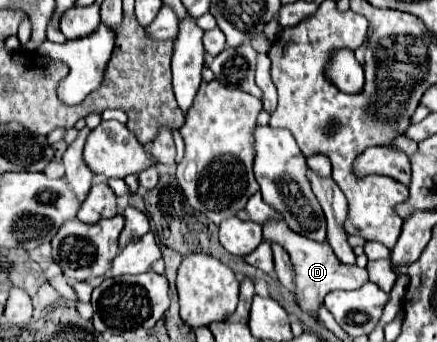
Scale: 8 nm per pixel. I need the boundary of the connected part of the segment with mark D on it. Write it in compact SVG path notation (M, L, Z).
M269 219L269 221L263 223L263 239L281 245L289 253L291 263L293 263L295 273L297 273L297 279L295 279L295 283L297 283L297 303L303 311L317 311L323 297L329 291L359 289L369 281L369 273L367 273L365 267L339 263L339 259L335 259L335 253L331 251L331 247L327 247L327 243L315 243L311 239L303 239L301 235L295 235L287 227L287 223L283 223L281 219L279 221Z

